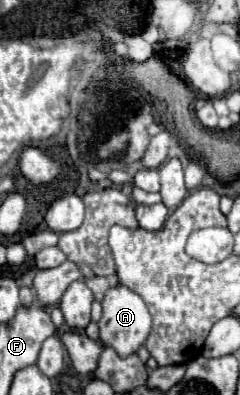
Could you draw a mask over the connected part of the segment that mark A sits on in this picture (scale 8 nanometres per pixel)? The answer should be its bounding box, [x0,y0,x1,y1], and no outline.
[98,285,152,357]

